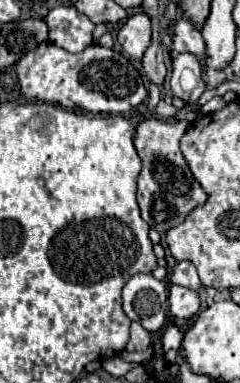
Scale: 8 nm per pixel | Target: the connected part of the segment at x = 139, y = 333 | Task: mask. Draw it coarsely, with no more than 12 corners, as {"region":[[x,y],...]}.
{"region":[[132,323],[130,341],[124,351],[144,351],[150,347],[150,333]]}

